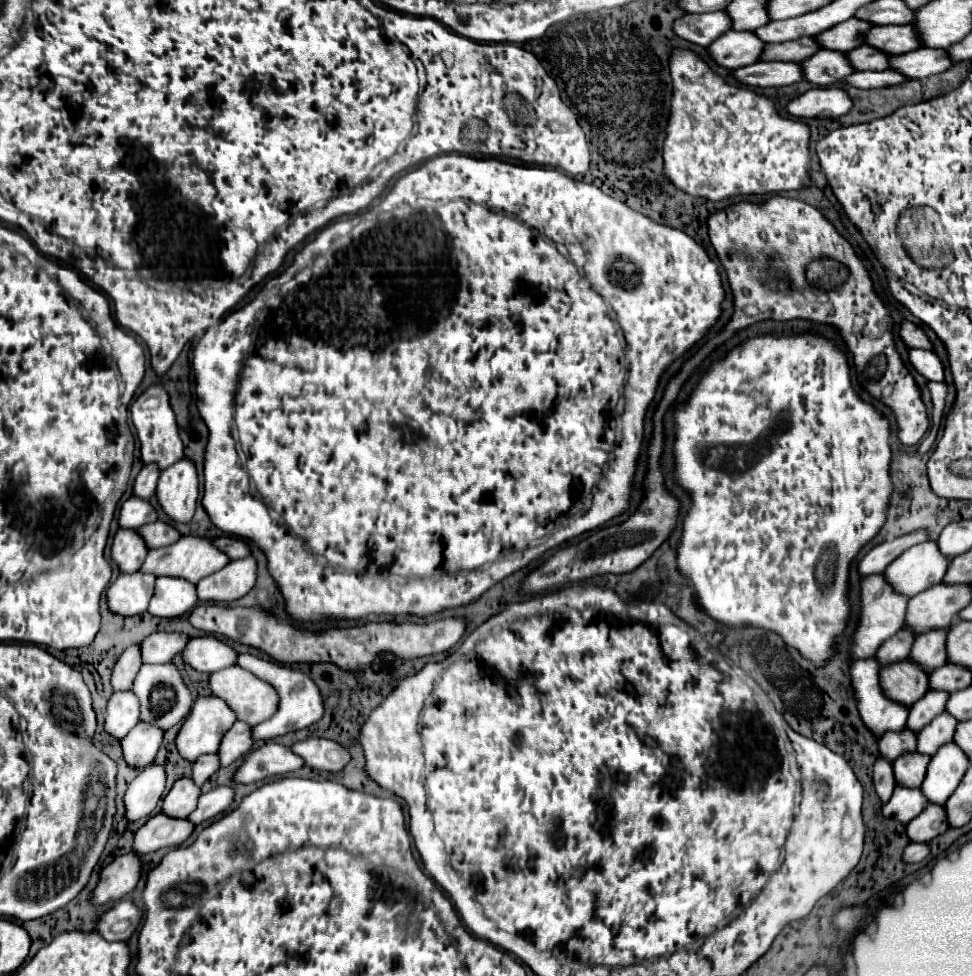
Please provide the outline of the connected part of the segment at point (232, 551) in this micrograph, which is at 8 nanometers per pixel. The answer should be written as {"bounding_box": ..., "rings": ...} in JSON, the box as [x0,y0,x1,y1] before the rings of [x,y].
{"bounding_box":[214,536,250,560],"rings":[[[222,536],[222,538],[216,538],[214,544],[216,544],[220,550],[224,550],[224,554],[228,554],[230,560],[238,560],[238,558],[250,556],[250,546],[248,546],[242,538]]]}

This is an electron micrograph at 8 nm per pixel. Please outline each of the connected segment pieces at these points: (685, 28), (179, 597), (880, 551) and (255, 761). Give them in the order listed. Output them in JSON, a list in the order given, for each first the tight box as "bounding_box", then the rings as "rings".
[{"bounding_box":[674,10,732,46],"rings":[[[726,10],[710,14],[684,14],[674,22],[674,32],[698,46],[710,46],[720,34],[732,30],[732,18]]]},{"bounding_box":[148,576,198,618],"rings":[[[158,576],[156,578],[156,592],[148,606],[148,612],[162,618],[172,618],[190,612],[198,604],[196,584],[184,578],[172,576]]]},{"bounding_box":[858,530,930,576],"rings":[[[916,530],[916,532],[910,532],[910,534],[904,534],[904,536],[898,536],[894,540],[886,540],[878,546],[874,546],[858,564],[858,572],[862,576],[868,576],[868,574],[882,574],[890,562],[894,562],[904,550],[908,550],[910,546],[914,544],[920,544],[924,540],[928,540],[930,534],[926,530]]]},{"bounding_box":[234,742,304,784],"rings":[[[266,742],[258,750],[252,750],[246,762],[238,768],[234,774],[234,780],[238,784],[252,784],[262,782],[272,776],[282,776],[288,772],[294,772],[304,766],[304,760],[298,754],[292,754],[292,750],[284,744]]]}]

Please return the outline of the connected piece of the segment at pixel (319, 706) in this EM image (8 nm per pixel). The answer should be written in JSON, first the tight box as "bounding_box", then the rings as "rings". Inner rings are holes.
{"bounding_box":[238,654,324,740],"rings":[[[240,654],[238,656],[238,666],[250,670],[252,674],[264,678],[266,682],[270,682],[278,694],[280,694],[280,706],[278,706],[278,712],[254,726],[252,730],[252,736],[254,740],[270,740],[270,738],[276,738],[276,736],[282,736],[286,732],[292,732],[292,730],[302,730],[302,728],[308,728],[312,724],[316,724],[322,716],[324,716],[324,696],[320,692],[320,688],[312,682],[312,678],[308,678],[308,674],[304,674],[302,670],[292,670],[290,666],[286,664],[280,664],[276,660],[270,660],[270,658],[262,658],[262,656],[256,656],[256,654]]]}

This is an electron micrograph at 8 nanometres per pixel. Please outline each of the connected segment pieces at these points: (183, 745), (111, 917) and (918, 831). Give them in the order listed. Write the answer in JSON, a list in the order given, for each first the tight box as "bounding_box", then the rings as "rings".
[{"bounding_box":[176,696,236,762],"rings":[[[200,696],[194,702],[188,718],[184,720],[184,724],[176,736],[176,746],[178,746],[180,756],[194,762],[202,754],[214,754],[220,748],[220,738],[232,728],[234,722],[236,722],[236,714],[232,714],[232,708],[222,698]]]},{"bounding_box":[96,900,144,942],"rings":[[[122,900],[98,920],[96,930],[108,942],[130,940],[130,936],[136,932],[136,928],[142,922],[142,916],[144,910],[140,906],[136,906],[132,900]]]},{"bounding_box":[908,804,950,842],"rings":[[[928,804],[920,816],[908,822],[908,836],[912,842],[930,842],[950,828],[946,810],[940,804]]]}]

